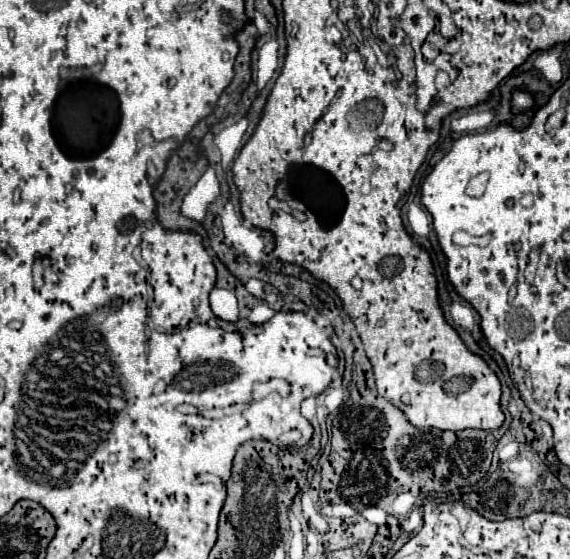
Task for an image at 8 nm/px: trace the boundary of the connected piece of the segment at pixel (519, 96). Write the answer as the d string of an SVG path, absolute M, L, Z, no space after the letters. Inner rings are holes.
M513 92L513 112L521 112L521 110L527 110L533 106L533 96L527 94L527 92Z

